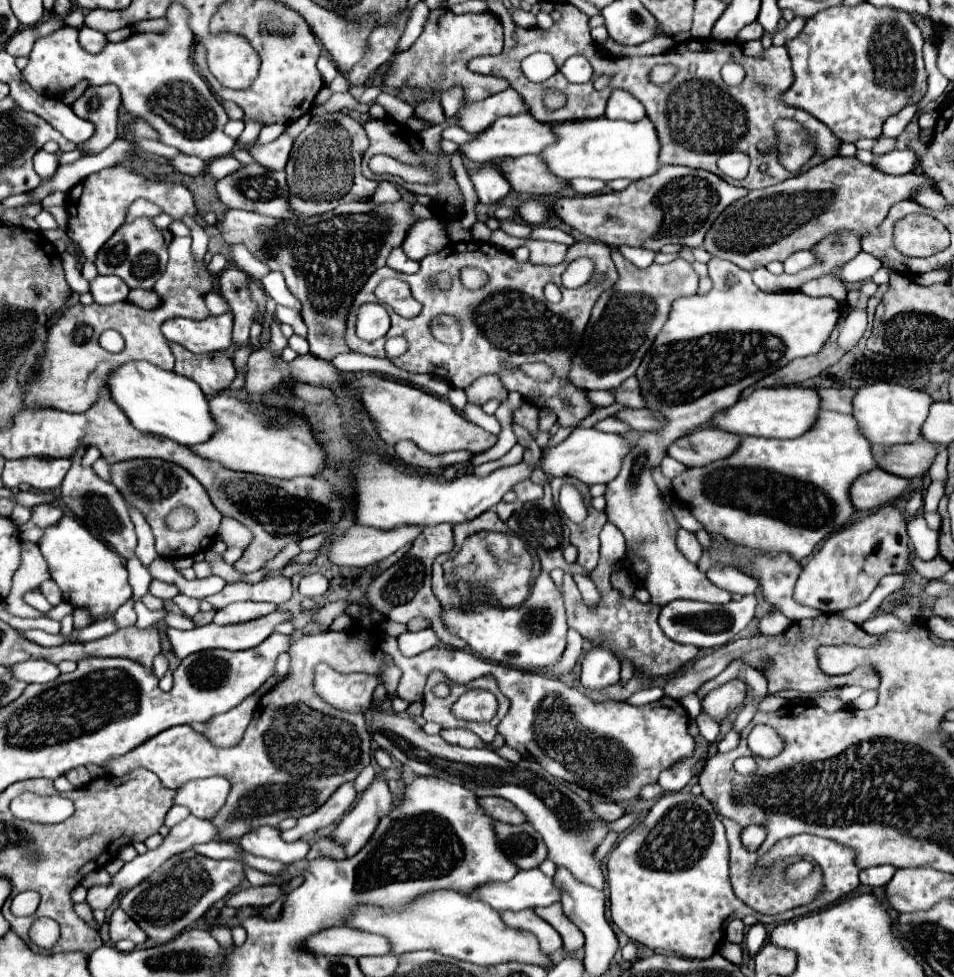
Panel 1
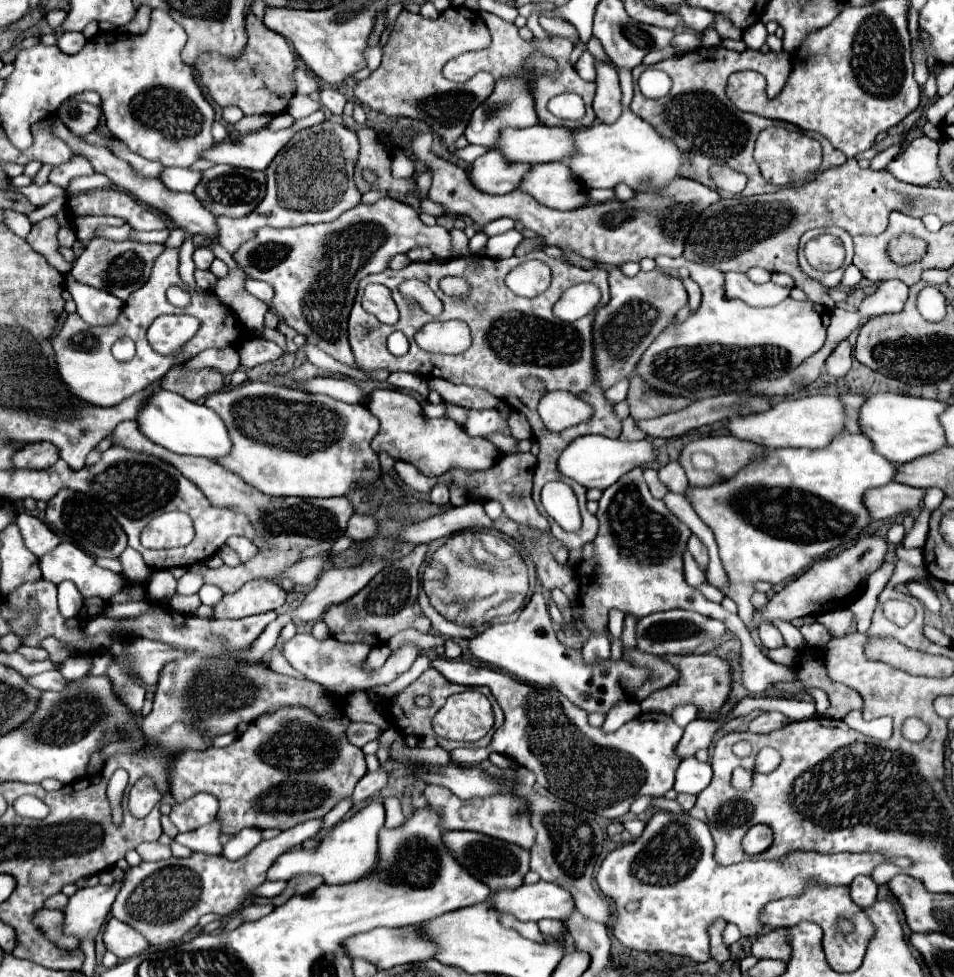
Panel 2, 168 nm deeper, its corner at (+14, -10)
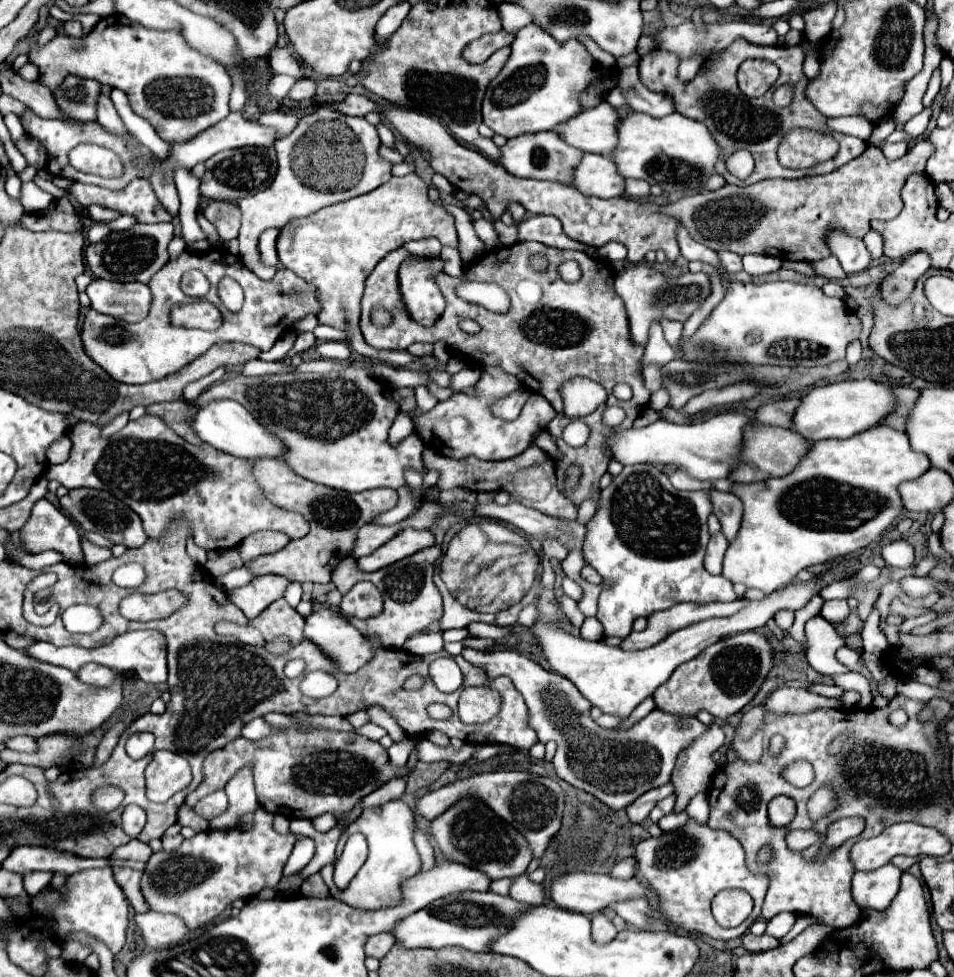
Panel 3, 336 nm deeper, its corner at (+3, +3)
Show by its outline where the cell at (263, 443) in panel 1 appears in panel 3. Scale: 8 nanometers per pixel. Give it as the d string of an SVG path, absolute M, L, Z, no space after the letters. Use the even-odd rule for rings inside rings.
M355 361L347 371L343 373L285 373L285 375L261 375L261 377L245 377L245 375L235 375L229 377L217 385L211 385L197 403L207 401L207 399L233 399L245 405L249 413L265 427L269 429L281 443L285 445L285 451L281 459L291 467L291 471L303 479L309 479L313 483L321 483L325 487L341 489L347 493L357 493L365 489L375 489L375 487L391 487L399 489L405 485L403 471L407 467L425 473L423 461L421 461L421 451L423 441L413 433L399 443L399 447L389 447L387 443L387 433L389 427L393 425L393 419L397 417L399 409L389 397L389 389L375 379L365 365L367 361Z

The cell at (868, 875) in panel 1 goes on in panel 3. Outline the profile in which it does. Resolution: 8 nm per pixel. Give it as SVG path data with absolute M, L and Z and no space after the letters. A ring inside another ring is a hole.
M885 865L875 871L857 871L853 877L853 899L859 907L887 909L899 891L901 869Z

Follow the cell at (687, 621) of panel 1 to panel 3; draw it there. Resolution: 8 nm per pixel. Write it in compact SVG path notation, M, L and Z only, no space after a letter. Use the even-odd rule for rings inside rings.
M739 599L733 603L677 603L665 611L651 613L647 617L647 629L641 633L631 633L621 643L623 649L647 649L663 641L669 633L675 633L677 629L689 627L697 621L711 619L711 617L725 617L737 613L741 607L745 607L747 601Z

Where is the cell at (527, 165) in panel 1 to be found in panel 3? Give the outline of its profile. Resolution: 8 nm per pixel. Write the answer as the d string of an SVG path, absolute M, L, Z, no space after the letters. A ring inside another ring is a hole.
M583 153L581 161L573 167L573 181L569 185L585 195L609 199L623 195L623 181L609 157Z

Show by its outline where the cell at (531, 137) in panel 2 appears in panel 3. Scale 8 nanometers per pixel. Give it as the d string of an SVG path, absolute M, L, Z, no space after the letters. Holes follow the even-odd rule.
M603 101L593 109L583 109L569 121L557 127L559 137L585 153L609 155L613 145L617 145L617 121L619 115L615 109Z

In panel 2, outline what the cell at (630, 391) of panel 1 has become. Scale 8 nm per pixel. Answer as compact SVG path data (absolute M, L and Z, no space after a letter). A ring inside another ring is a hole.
M634 376L630 382L628 390L628 402L632 410L634 420L644 420L644 418L658 418L662 414L678 412L692 402L686 402L686 398L670 398L668 394L658 394L658 390L650 390L646 382L642 382L640 376Z

